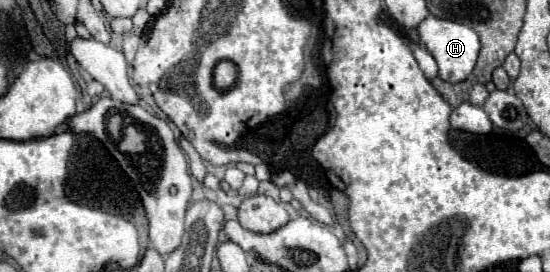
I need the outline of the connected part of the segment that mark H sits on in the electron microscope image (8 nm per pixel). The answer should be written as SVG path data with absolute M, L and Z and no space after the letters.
M429 16L429 18L425 18L425 22L421 22L421 26L417 26L417 32L419 32L421 44L425 44L427 50L433 54L433 58L437 60L439 76L445 82L461 82L473 72L477 56L479 56L479 48L481 48L479 36L473 28L453 22L453 20Z

